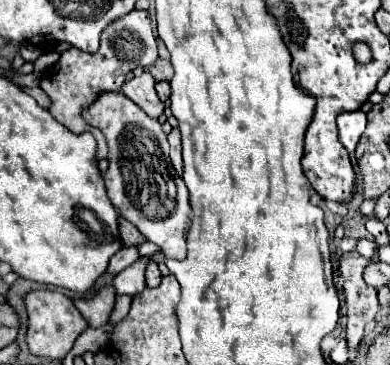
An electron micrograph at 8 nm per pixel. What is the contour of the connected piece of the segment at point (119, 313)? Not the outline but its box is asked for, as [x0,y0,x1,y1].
[110,295,132,323]

